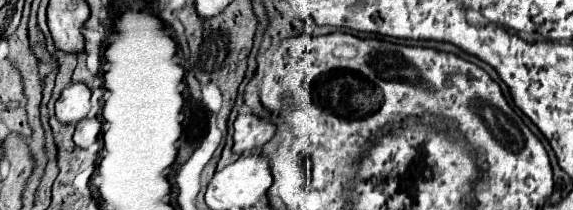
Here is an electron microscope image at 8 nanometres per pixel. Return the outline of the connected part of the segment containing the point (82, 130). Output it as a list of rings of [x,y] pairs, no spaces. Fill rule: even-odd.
[[[95,117],[95,119],[81,119],[81,121],[77,123],[73,141],[75,141],[77,147],[87,149],[89,145],[93,145],[93,143],[97,141],[99,131],[101,131],[101,123],[99,123],[97,117]]]

